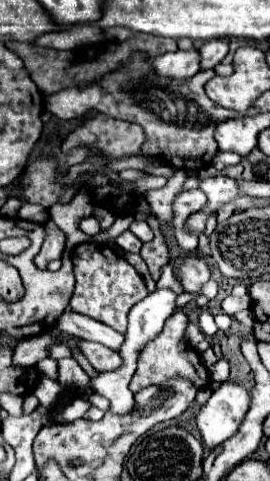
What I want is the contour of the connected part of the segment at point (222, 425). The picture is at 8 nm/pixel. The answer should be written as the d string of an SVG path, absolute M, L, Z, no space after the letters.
M223 381L195 415L203 443L207 447L217 447L229 439L249 411L249 401L251 395L245 387L233 381Z

